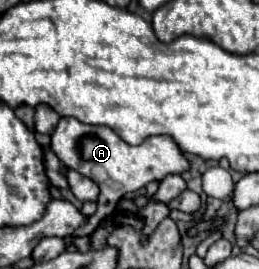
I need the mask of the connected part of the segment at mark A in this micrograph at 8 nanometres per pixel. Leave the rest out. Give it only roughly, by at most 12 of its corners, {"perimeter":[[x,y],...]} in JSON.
{"perimeter":[[63,117],[61,163],[99,185],[93,233],[115,203],[191,163],[169,135],[125,143],[111,127]]}

